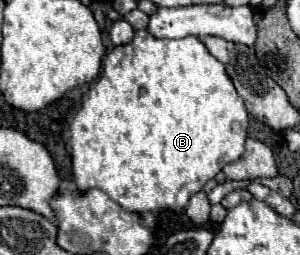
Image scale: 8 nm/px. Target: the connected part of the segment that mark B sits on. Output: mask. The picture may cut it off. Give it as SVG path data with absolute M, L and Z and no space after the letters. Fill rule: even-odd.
M140 29L134 33L134 39L126 45L118 45L114 47L102 63L102 71L100 75L90 83L88 91L82 95L82 107L74 113L74 119L69 122L71 134L71 158L72 173L74 173L74 181L76 187L80 191L86 189L102 189L104 193L112 195L112 199L116 203L120 203L126 211L162 211L162 209L184 209L188 205L188 199L192 193L200 191L208 179L212 179L218 171L222 171L222 167L234 159L238 159L244 153L244 141L246 141L246 131L248 131L248 111L244 105L244 99L236 93L236 87L232 85L232 79L228 77L224 65L220 65L220 61L216 61L216 57L212 57L208 53L208 47L196 37L196 35L188 35L182 39L158 39L152 37L152 33L148 33L148 29Z

